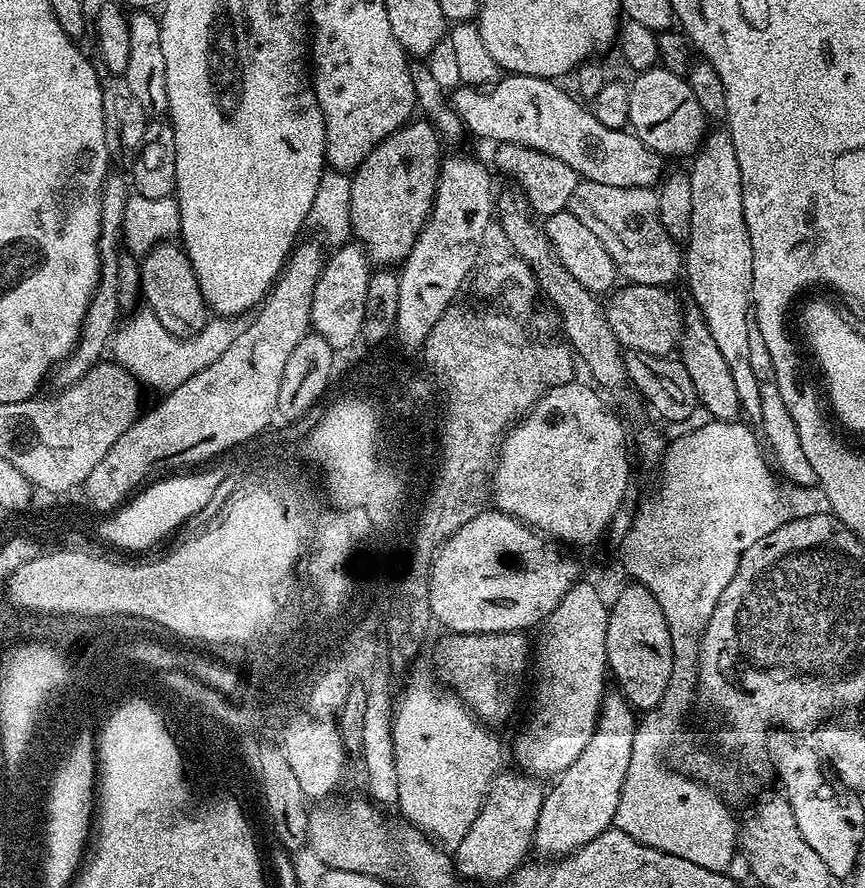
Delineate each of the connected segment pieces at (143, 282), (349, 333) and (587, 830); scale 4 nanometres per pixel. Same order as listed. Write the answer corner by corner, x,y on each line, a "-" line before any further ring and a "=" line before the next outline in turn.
165,242
161,244
156,244
152,247
151,250
146,253
146,255
139,261
140,267
140,291
142,293
143,303
146,302
147,311
152,312
154,314
154,318
158,318
158,322
162,322
162,326
166,326
166,330
170,330
170,334
174,334
175,336
197,336
198,333
203,329
208,327
208,321
210,319
210,309
208,303
204,301
204,295
202,294
202,290
200,289
200,279
194,274
194,270
192,269
192,263
188,261
188,254
184,251
183,247
179,243
176,242
=
356,242
337,247
324,265
312,299
311,331
324,338
334,350
348,347
361,339
369,275
368,253
=
605,695
590,746
586,746
574,766
560,773
553,783
557,784
549,787
544,795
542,814
539,815
532,839
535,851
544,855
541,857
569,856
571,852
586,846
586,842
594,842
598,834
613,827
618,798
622,798
622,782
626,782
626,770
630,770
630,754
634,750
637,723
637,713
623,696

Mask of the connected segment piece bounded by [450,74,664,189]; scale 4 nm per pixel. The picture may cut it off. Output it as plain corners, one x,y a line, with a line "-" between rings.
508,74
490,92
473,85
459,85
450,94
450,105
459,114
465,129
494,144
528,146
558,158
583,180
601,183
604,186
619,186
622,189
655,187
664,169
663,157
651,151
630,130
608,128
594,116
581,101
578,101
557,84
557,81
543,76

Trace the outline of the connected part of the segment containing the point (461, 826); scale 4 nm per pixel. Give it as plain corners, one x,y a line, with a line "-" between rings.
413,675
404,689
399,689
394,700
392,713
392,734
394,762
398,770
399,811
416,828
429,832
432,836
453,836
466,834
468,827
480,812
480,803
488,788
501,771
500,744
489,725
476,719
476,715
451,691
435,692
432,684
424,676

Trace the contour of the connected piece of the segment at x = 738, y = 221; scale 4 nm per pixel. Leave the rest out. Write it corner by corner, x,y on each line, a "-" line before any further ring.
727,130
709,131
690,163
690,230
682,268
686,276
688,272
691,303
702,314
706,326
710,326
710,335
726,362
726,370
730,370
734,390
738,390
741,413
745,417
748,415
747,419
753,425
759,426
762,422
762,380
756,377
756,368
752,365
754,328
750,323
754,250
750,246
742,210
742,174
738,170
732,135

